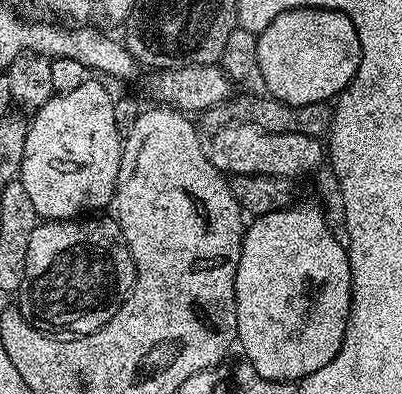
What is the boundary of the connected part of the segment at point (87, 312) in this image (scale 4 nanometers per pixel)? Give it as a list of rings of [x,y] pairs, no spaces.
[[[85,216],[80,220],[66,220],[64,222],[55,222],[52,220],[38,221],[35,232],[31,232],[31,240],[27,244],[27,268],[23,268],[23,284],[19,293],[16,295],[16,305],[21,314],[37,330],[44,330],[54,336],[80,336],[95,332],[101,326],[105,326],[115,316],[115,312],[125,303],[129,293],[133,291],[133,282],[137,278],[137,265],[133,263],[133,257],[129,251],[127,240],[119,228],[116,217],[101,218],[105,216]]]

